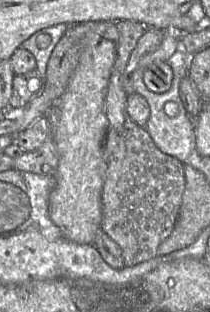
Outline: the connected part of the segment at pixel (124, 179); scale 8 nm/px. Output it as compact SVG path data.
M129 20L117 21L116 26L119 32L116 59L105 98L107 169L101 193L101 229L120 247L124 266L132 267L154 258L160 244L172 232L184 192L185 175L184 165L158 149L145 128L132 121L127 112L128 95L122 85L122 74L147 27Z

